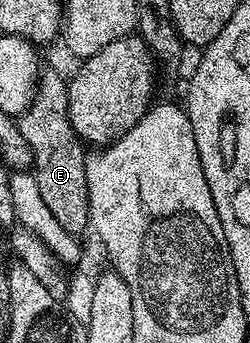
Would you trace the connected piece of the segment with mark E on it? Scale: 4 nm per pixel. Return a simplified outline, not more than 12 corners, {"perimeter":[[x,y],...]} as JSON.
{"perimeter":[[39,77],[17,123],[45,206],[88,231],[87,156],[68,81]]}

